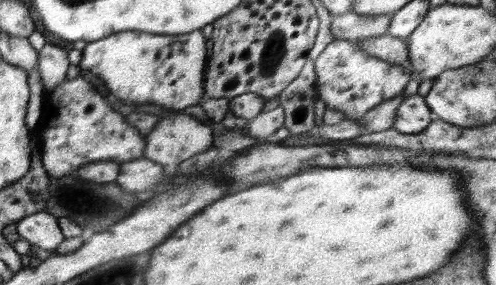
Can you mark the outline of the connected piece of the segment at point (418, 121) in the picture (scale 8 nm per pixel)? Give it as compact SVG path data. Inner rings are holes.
M415 94L412 97L405 97L396 110L392 129L402 134L419 133L432 124L434 119L437 117L430 112L424 99L419 94Z

